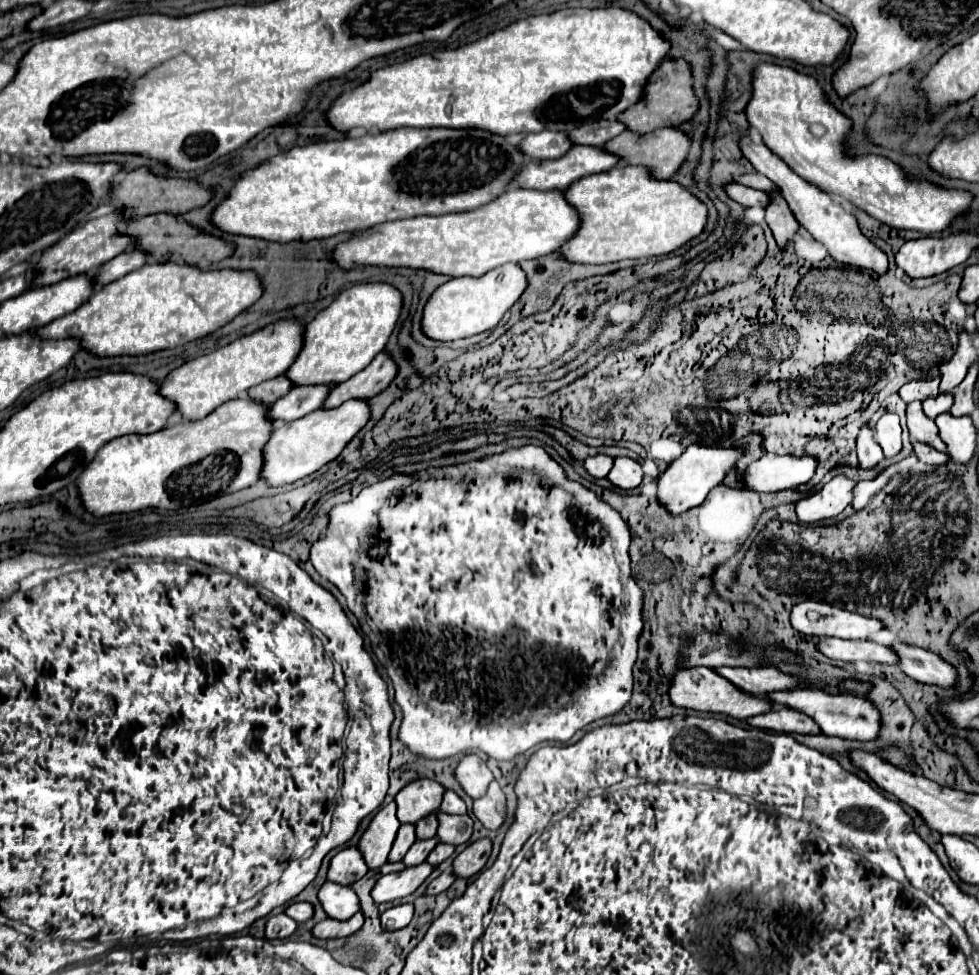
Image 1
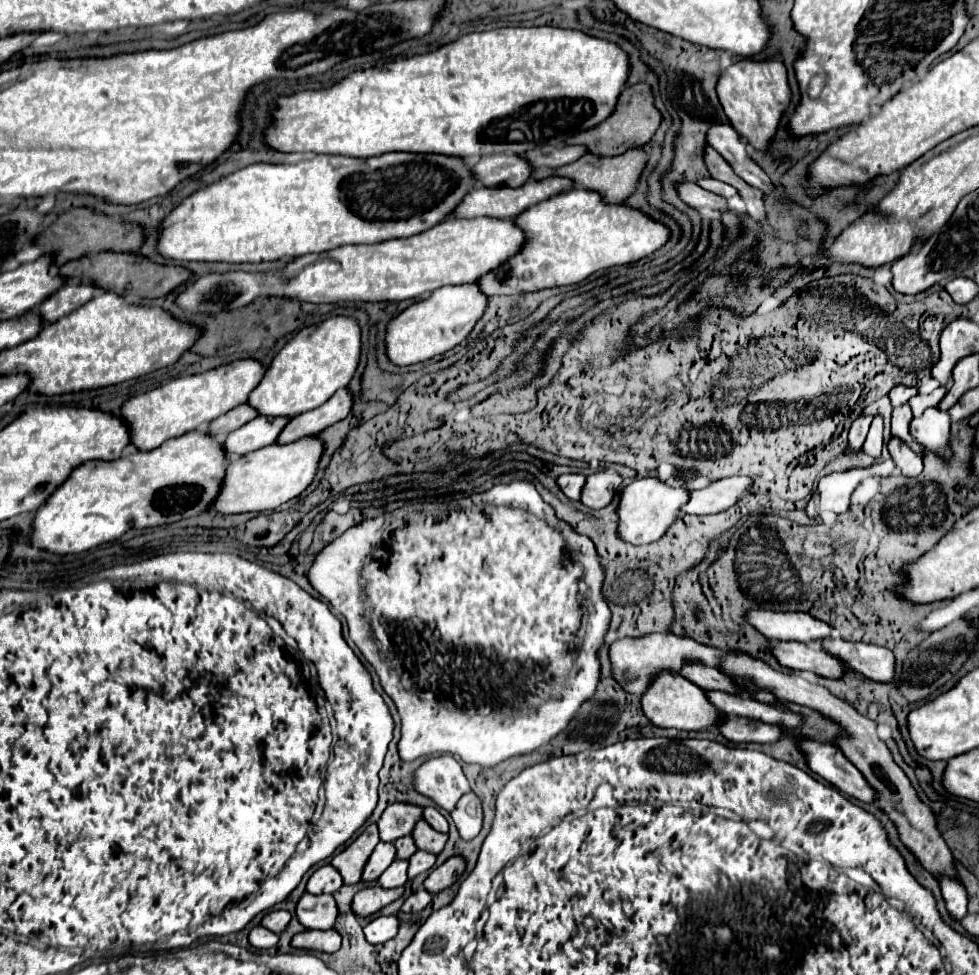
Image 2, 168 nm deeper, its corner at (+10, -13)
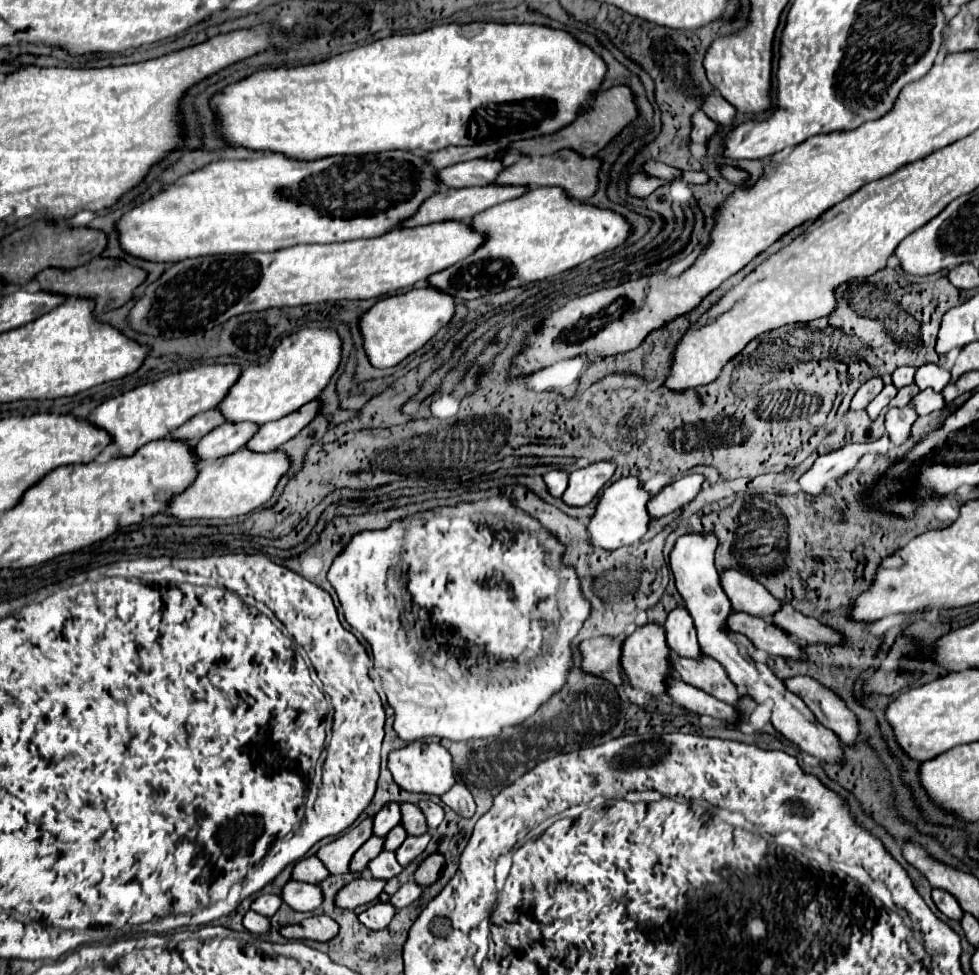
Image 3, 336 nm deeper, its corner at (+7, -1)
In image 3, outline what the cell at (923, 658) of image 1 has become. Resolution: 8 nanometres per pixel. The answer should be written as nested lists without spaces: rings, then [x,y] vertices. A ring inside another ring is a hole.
[[[783,602],[779,612],[771,616],[773,624],[779,624],[793,640],[803,644],[839,644],[843,638],[831,628],[819,624],[815,618],[807,618],[797,612],[791,604]]]

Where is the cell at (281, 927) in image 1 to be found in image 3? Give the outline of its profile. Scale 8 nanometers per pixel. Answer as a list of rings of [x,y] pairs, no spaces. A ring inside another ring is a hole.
[[[249,910],[245,916],[243,916],[243,926],[253,932],[253,934],[263,934],[269,930],[269,920],[265,916],[259,916],[257,912]]]

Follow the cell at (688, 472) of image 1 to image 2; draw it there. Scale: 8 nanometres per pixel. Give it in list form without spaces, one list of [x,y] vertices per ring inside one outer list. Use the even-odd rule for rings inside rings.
[[[654,476],[630,482],[620,492],[620,506],[618,506],[618,516],[620,516],[618,534],[620,534],[620,538],[630,544],[650,544],[650,542],[660,540],[664,536],[664,532],[678,518],[680,508],[688,502],[688,496],[690,496],[690,492],[686,486],[682,486],[682,484],[672,486],[672,484],[666,484]]]

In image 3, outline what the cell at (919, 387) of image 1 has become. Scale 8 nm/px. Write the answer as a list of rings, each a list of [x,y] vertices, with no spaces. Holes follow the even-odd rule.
[[[901,366],[897,368],[891,378],[893,378],[893,386],[895,388],[901,388],[901,386],[907,386],[913,382],[913,376],[915,376],[915,368],[913,366]]]

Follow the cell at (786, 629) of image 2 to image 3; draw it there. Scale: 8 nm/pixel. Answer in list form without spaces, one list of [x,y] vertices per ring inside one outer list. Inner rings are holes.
[[[727,568],[721,572],[721,588],[731,600],[733,610],[747,612],[751,616],[765,616],[765,620],[777,612],[781,604],[767,592],[767,588],[763,588],[761,582],[737,568]]]

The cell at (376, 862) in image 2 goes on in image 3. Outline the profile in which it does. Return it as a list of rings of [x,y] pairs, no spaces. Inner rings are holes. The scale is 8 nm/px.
[[[371,836],[371,840],[367,840],[367,844],[363,844],[363,848],[359,848],[359,852],[355,852],[355,856],[351,858],[351,872],[363,872],[367,868],[367,864],[383,850],[383,838],[379,836]]]

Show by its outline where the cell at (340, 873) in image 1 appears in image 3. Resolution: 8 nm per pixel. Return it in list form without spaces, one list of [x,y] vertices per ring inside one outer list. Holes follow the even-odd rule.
[[[303,858],[293,866],[291,878],[297,882],[307,882],[307,884],[319,884],[321,880],[325,880],[329,876],[327,868],[315,858]]]

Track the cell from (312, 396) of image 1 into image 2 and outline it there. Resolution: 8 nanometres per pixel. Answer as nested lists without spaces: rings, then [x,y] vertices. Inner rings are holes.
[[[258,416],[248,424],[244,424],[242,428],[238,428],[236,432],[232,432],[226,438],[224,448],[228,454],[236,454],[236,456],[264,448],[276,442],[276,436],[284,430],[288,422],[290,420],[268,420],[266,416]]]

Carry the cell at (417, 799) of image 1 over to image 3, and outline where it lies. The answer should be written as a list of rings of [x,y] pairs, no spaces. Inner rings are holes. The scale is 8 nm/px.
[[[395,802],[385,804],[379,810],[379,814],[375,814],[375,818],[373,818],[373,834],[381,836],[381,838],[387,836],[387,832],[399,824],[399,818],[401,818],[399,804],[395,804]]]

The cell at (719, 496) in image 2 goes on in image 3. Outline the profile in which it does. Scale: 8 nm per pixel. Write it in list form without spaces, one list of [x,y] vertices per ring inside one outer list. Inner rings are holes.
[[[685,474],[677,478],[673,484],[665,486],[661,492],[657,492],[651,498],[651,504],[647,504],[647,512],[651,512],[651,520],[663,518],[671,512],[675,512],[681,506],[687,506],[701,490],[703,476],[699,474]]]

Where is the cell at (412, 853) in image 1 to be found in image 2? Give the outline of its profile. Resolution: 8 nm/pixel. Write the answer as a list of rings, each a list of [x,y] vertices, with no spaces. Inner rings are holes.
[[[394,860],[390,868],[378,878],[378,884],[406,884],[408,880],[408,860]]]

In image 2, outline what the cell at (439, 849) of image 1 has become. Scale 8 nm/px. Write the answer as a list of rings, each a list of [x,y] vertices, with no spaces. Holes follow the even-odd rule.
[[[418,850],[414,856],[410,856],[410,868],[408,868],[408,876],[410,876],[410,878],[416,878],[418,874],[432,870],[434,862],[436,862],[436,856],[434,856],[434,854],[424,852],[424,850]]]

